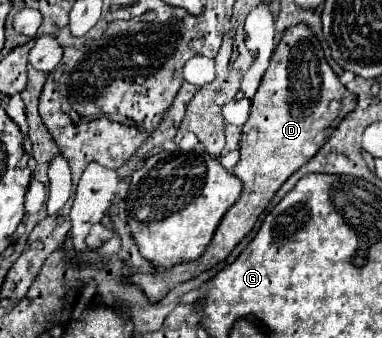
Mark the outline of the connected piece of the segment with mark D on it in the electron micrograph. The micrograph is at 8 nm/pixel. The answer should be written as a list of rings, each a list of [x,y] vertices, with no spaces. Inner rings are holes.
[[[298,24],[288,28],[270,58],[270,66],[264,72],[258,92],[252,98],[250,116],[244,124],[240,138],[240,160],[234,168],[234,174],[242,180],[242,196],[238,202],[226,212],[222,224],[218,226],[210,248],[206,248],[204,256],[194,262],[178,264],[168,270],[156,270],[154,274],[132,274],[128,278],[130,284],[136,284],[146,298],[154,304],[160,302],[168,290],[176,284],[186,282],[192,276],[198,276],[212,266],[220,264],[230,256],[230,252],[238,246],[238,242],[254,228],[256,220],[270,204],[272,196],[278,188],[300,168],[304,166],[328,140],[334,130],[356,106],[356,94],[346,90],[334,70],[324,60],[324,52],[316,36],[306,28],[306,24]],[[336,100],[342,104],[340,110],[332,112],[330,102]]]

